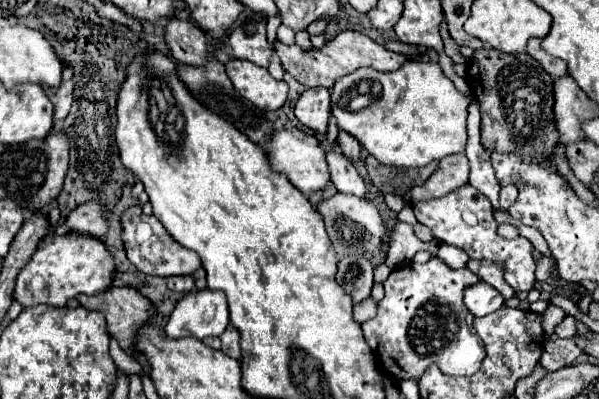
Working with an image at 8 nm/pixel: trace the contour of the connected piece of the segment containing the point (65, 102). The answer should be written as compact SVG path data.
M69 66L63 68L63 82L57 90L47 90L49 94L49 100L53 102L55 106L55 122L61 122L67 114L69 114L69 108L71 108L71 102L73 102L73 80L71 80L71 70Z

